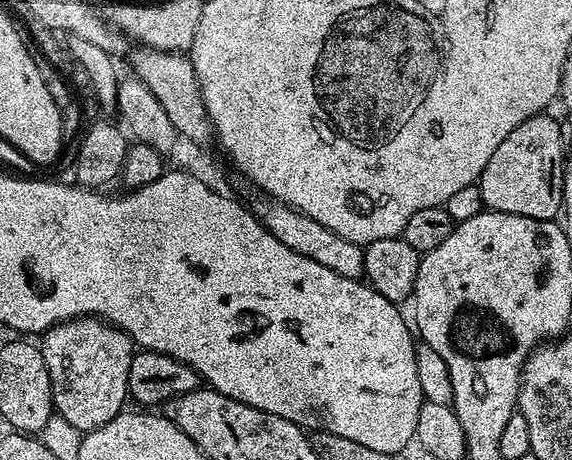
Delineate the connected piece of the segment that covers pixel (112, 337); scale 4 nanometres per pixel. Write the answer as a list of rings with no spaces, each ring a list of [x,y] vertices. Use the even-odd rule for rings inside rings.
[[[76,316],[74,320],[62,320],[51,326],[40,337],[39,347],[43,362],[47,362],[47,374],[51,378],[53,407],[56,415],[67,418],[75,430],[83,434],[111,422],[125,407],[129,396],[127,370],[131,370],[131,358],[135,351],[133,339],[126,332],[108,324],[96,316]]]

